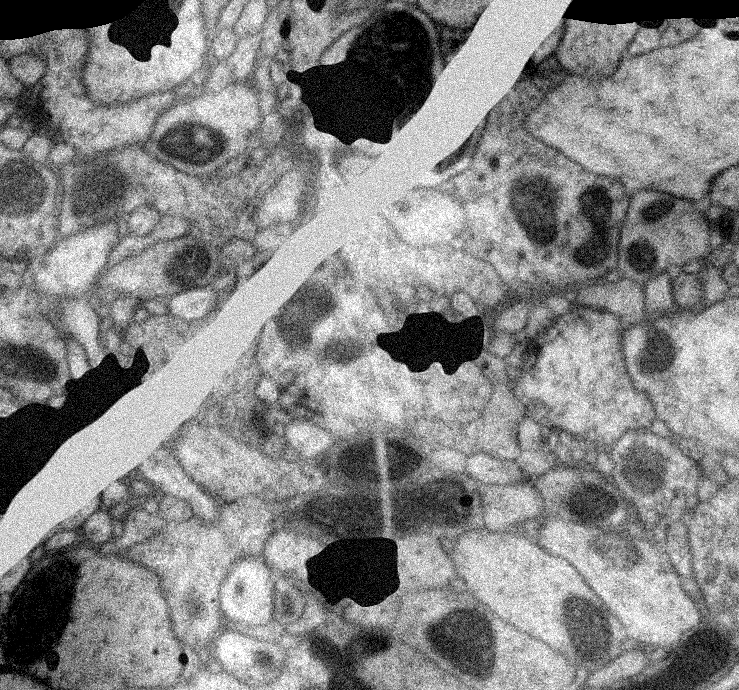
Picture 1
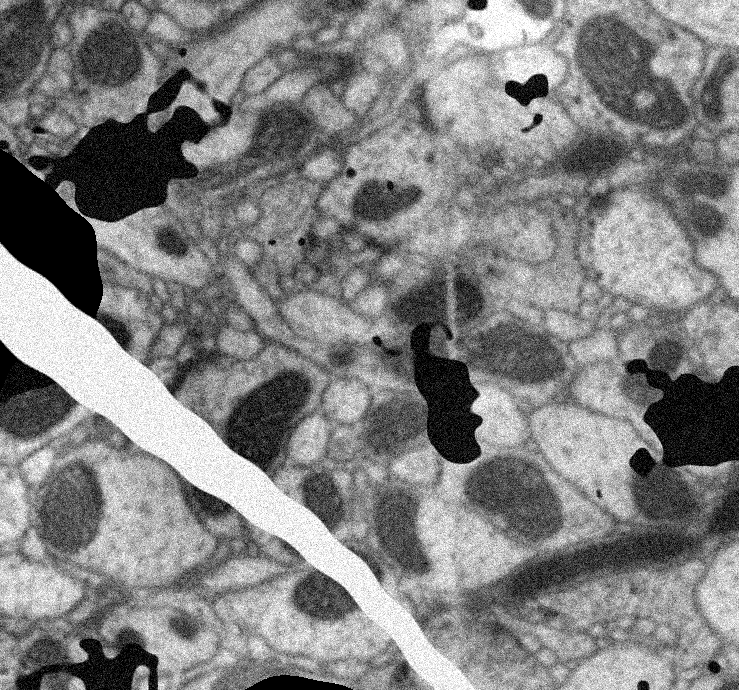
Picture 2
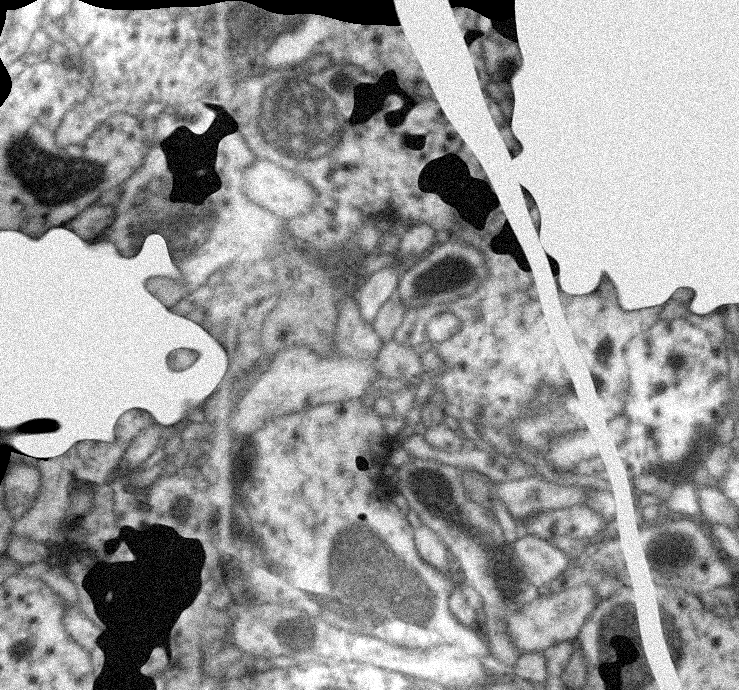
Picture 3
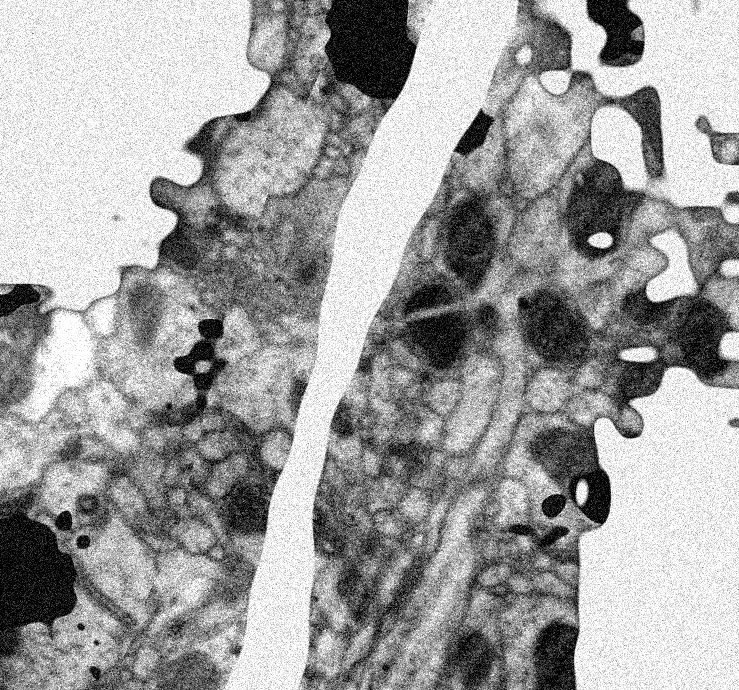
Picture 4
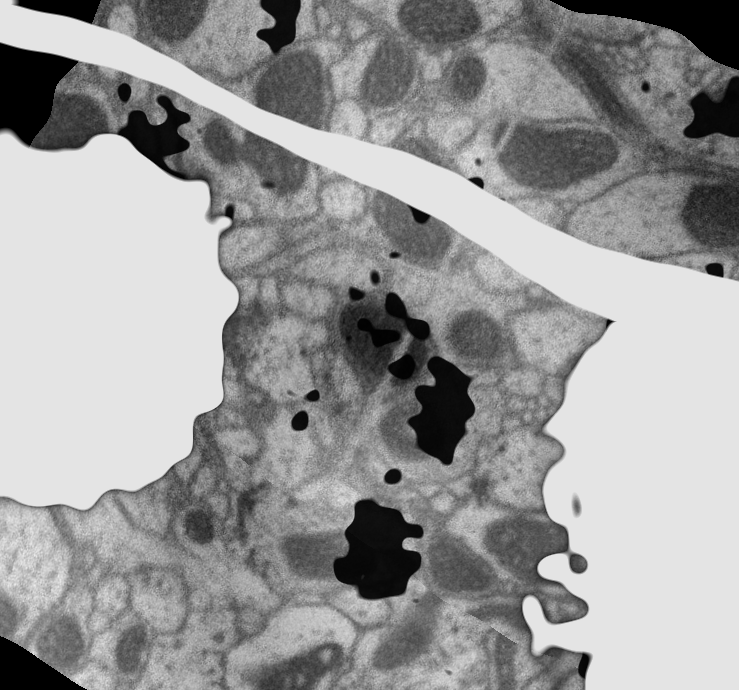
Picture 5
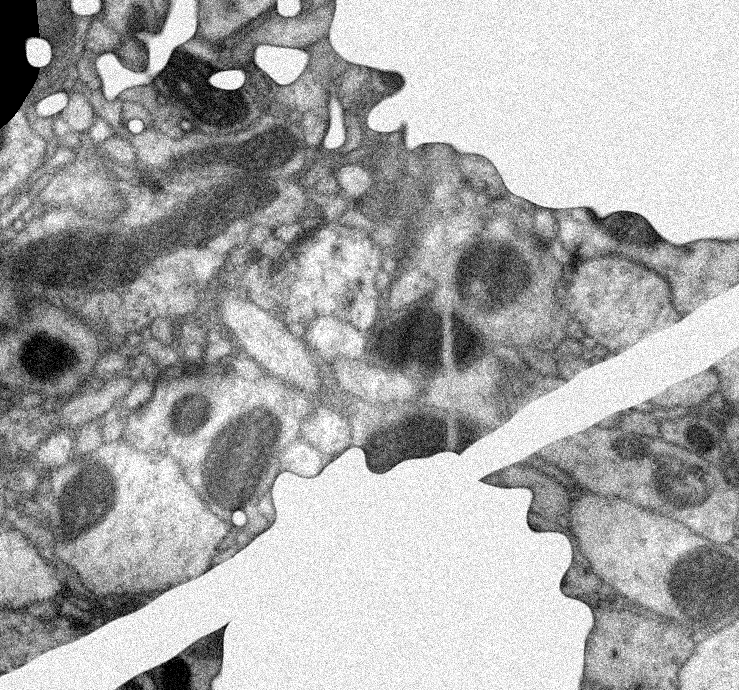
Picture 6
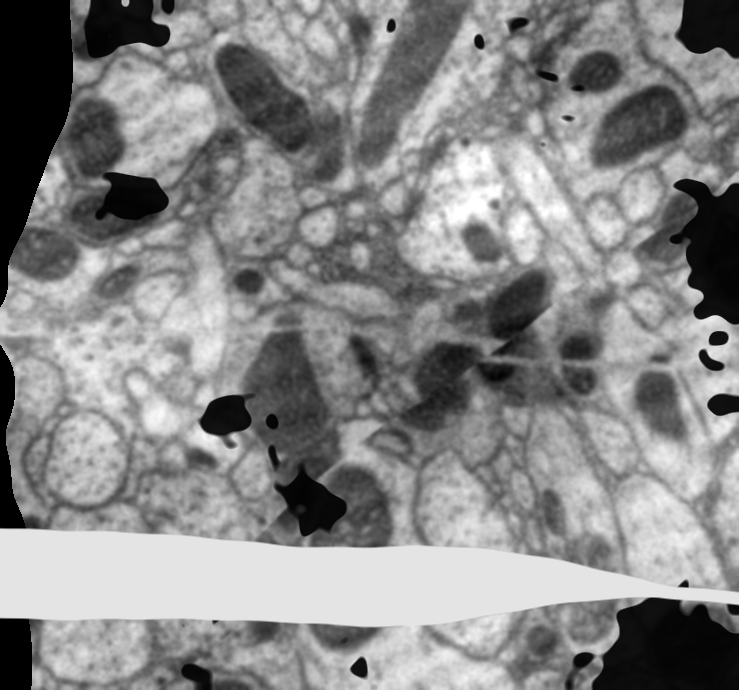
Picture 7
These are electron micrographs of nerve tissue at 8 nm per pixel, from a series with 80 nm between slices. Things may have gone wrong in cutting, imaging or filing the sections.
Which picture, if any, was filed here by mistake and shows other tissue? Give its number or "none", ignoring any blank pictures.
3

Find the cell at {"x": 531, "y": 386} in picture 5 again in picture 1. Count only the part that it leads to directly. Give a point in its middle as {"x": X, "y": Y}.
{"x": 489, "y": 470}

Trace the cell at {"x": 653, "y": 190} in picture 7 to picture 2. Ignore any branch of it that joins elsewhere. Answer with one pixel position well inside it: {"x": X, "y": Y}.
{"x": 308, "y": 442}

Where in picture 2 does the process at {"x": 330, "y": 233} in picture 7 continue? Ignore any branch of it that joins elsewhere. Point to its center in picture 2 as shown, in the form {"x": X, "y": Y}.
{"x": 362, "y": 89}

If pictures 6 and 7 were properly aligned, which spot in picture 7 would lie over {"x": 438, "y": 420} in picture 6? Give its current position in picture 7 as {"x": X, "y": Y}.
{"x": 563, "y": 352}

